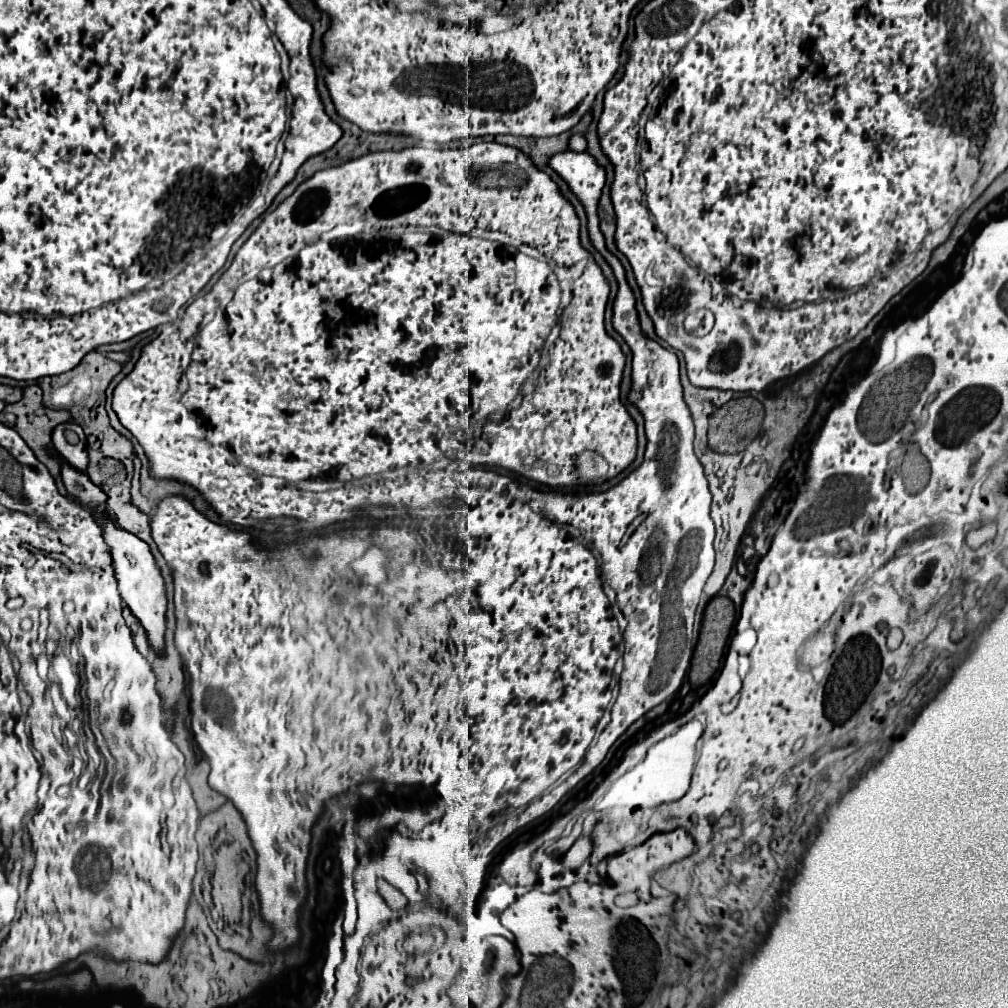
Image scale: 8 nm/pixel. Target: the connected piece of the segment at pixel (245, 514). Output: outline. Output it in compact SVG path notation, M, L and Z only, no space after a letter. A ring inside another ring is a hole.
M476 137L476 138L465 138L465 139L458 139L458 140L453 140L453 141L450 141L450 142L442 142L442 144L438 144L438 142L429 142L429 143L427 143L427 142L424 142L424 140L420 140L420 138L416 138L416 140L418 140L418 144L416 144L416 146L408 146L408 148L402 148L402 150L400 150L400 152L374 152L374 154L366 154L366 156L362 156L362 158L356 158L356 160L350 160L350 162L346 162L346 164L340 164L340 166L334 166L334 168L326 168L326 170L320 170L320 172L316 172L316 174L314 174L314 176L312 176L312 178L308 178L308 180L306 180L306 182L302 182L302 184L300 184L300 186L298 186L298 188L296 188L296 192L294 192L294 194L292 194L292 196L290 196L290 198L286 198L286 200L284 200L284 202L282 202L282 204L280 204L280 206L278 206L278 208L276 208L276 210L274 210L274 212L276 212L276 214L274 214L274 218L270 218L270 214L268 214L268 216L266 216L266 218L264 218L264 220L262 220L262 224L260 224L260 226L258 226L258 230L256 230L256 232L254 232L254 234L252 234L252 236L250 236L250 238L248 238L248 240L246 240L246 244L244 244L244 246L242 246L242 248L240 248L240 250L238 250L238 254L236 254L236 258L234 258L234 262L232 262L232 264L230 264L230 267L229 267L229 268L228 268L228 270L226 270L226 271L225 271L225 272L224 272L224 273L223 273L223 274L222 274L222 275L221 275L221 277L220 277L220 278L219 278L219 280L218 280L218 281L217 281L217 283L216 283L216 284L215 284L215 285L214 285L214 286L213 286L213 288L212 288L212 289L211 289L211 290L209 290L209 291L208 291L208 292L207 292L207 293L206 293L206 294L204 294L204 296L203 296L203 297L201 297L201 298L200 298L200 299L199 299L199 300L197 300L197 298L196 298L196 299L195 299L195 300L194 300L194 301L193 301L193 302L192 302L192 303L191 303L191 304L190 304L190 305L189 305L189 306L188 306L188 307L187 307L187 309L186 309L186 310L185 310L185 312L184 312L184 314L183 314L183 316L180 316L180 318L178 318L178 322L176 322L176 326L174 326L174 324L168 324L168 326L166 326L166 328L164 328L164 330L162 330L162 334L160 334L160 336L158 336L158 338L156 338L156 340L152 340L152 342L150 342L150 344L146 344L146 346L144 346L144 348L142 348L142 356L140 356L140 360L138 360L138 362L136 362L136 366L134 366L134 370L132 370L132 372L130 372L130 374L128 374L128 376L126 376L126 378L124 378L124 380L122 380L122 382L120 382L120 384L118 384L118 386L116 386L116 390L114 390L114 400L112 400L112 408L114 408L114 412L116 412L116 414L118 414L118 418L120 418L120 424L122 424L122 426L124 426L124 428L126 428L126 430L130 430L130 432L132 432L132 436L134 436L134 438L136 438L136 440L138 440L138 444L140 444L140 446L142 446L142 448L144 448L144 452L146 452L146 454L148 454L148 460L150 460L150 468L152 468L152 476L156 476L156 478L178 478L178 480L182 480L182 482L188 482L188 484L192 484L192 486L194 486L194 488L196 488L196 490L198 490L198 492L202 492L202 494L204 494L204 496L206 496L206 500L208 500L208 502L210 502L210 504L212 504L212 506L214 506L214 508L216 508L216 512L218 512L218 514L220 514L220 518L222 518L222 520L226 520L226 522L232 522L232 524L238 524L238 526L244 526L244 528L256 528L256 530L268 530L268 532L282 532L282 534L292 534L292 532L296 532L296 530L306 530L306 532L314 532L314 530L320 530L320 528L324 528L324 526L328 526L328 524L332 524L332 522L344 522L344 520L352 520L352 518L354 518L354 516L356 516L356 514L370 514L370 516L376 516L376 518L396 518L396 516L402 516L402 514L406 514L406 515L408 515L408 516L409 516L409 517L411 517L411 518L419 518L419 519L422 519L422 520L430 520L430 521L431 521L431 522L433 522L433 521L434 521L434 520L438 520L438 519L442 519L442 520L443 520L443 522L444 522L444 521L445 521L445 522L444 522L444 527L446 527L446 528L447 528L447 531L448 531L448 538L450 538L450 539L451 539L451 540L456 540L456 530L464 530L464 528L466 528L466 509L464 509L464 508L466 508L466 506L464 506L464 504L466 504L466 494L464 494L464 492L462 492L462 494L456 494L456 493L457 493L457 489L458 489L458 488L457 488L457 486L461 486L461 485L479 485L479 486L480 486L480 485L484 485L484 486L483 486L483 487L484 487L484 488L494 488L494 484L492 484L492 482L494 482L494 480L492 480L492 472L493 472L493 471L487 471L487 470L485 470L485 469L482 469L482 468L475 468L475 467L469 467L469 465L467 465L467 466L465 466L465 467L468 467L468 469L466 469L466 470L464 470L464 471L463 471L463 470L462 470L462 471L461 471L461 470L460 470L460 467L459 467L459 469L458 469L458 466L457 466L457 465L458 465L458 462L467 462L467 461L463 461L463 460L459 460L459 459L458 459L458 454L462 454L462 448L464 448L464 444L466 444L466 442L468 442L468 452L466 452L466 450L464 450L464 454L466 454L466 458L464 458L464 460L468 460L468 462L469 462L469 463L470 463L470 464L471 464L471 465L472 465L472 466L484 466L484 467L490 467L490 466L491 466L491 467L499 467L499 468L501 468L501 469L505 469L505 470L507 470L507 471L509 471L509 472L515 472L515 471L516 471L516 472L521 472L521 474L522 474L522 468L528 468L528 470L530 470L530 472L532 472L532 474L528 474L528 478L534 478L534 480L540 480L540 482L544 482L544 484L548 484L548 486L554 486L554 474L560 474L560 468L568 468L568 452L574 452L574 456L576 456L576 454L578 454L578 452L584 452L584 450L590 450L590 452L600 452L600 454L602 454L602 456L604 456L604 460L606 460L606 462L608 462L608 466L610 466L610 468L608 468L608 474L610 474L610 476L616 476L616 474L620 474L620 472L622 472L622 470L624 470L624 468L626 468L626 466L628 466L628 464L630 464L630 462L632 462L632 460L634 460L634 456L636 456L636 424L634 424L634 420L632 420L632 418L630 418L630 414L628 414L628 412L626 412L626 408L624 408L624 404L622 404L622 402L620 402L620 390L618 390L618 384L620 384L620 378L622 378L622 370L624 370L624 362L626 362L626 358L624 358L624 354L622 354L622 350L620 350L620 346L618 346L618 342L616 342L616 340L612 340L612 338L610 338L610 336L608 336L608 334L606 334L606 330L604 330L604 310L606 310L606 302L608 302L608 292L610 292L610 286L608 286L608 284L606 284L606 282L604 282L604 278L602 278L602 274L600 274L600 272L602 272L602 270L600 270L600 268L598 268L598 264L596 264L596 262L594 262L594 258L592 258L592 256L590 256L590 252L586 252L586 250L584 250L584 248L582 248L582 246L580 246L580 238L578 238L578 232L580 232L580 222L578 222L578 216L576 216L576 212L574 212L574 208L572 208L572 206L570 206L570 204L568 204L568 202L566 202L566 200L564 200L564 198L562 198L562 194L560 194L560 190L558 190L558 186L556 186L556 184L554 184L554 182L552 182L552 178L550 178L550 176L548 176L548 174L546 174L546 172L542 172L542 170L538 170L538 168L536 168L536 166L534 166L534 164L532 164L532 160L530 160L530 158L526 158L526 154L522 154L522 152L520 152L520 150L516 150L516 148L510 148L510 146L502 146L502 144L492 144L492 142L485 142L485 141L483 141L483 140L481 140L481 137ZM522 244L528 244L528 246L532 246L532 248L536 248L536 250L538 250L538 252L542 252L542 254L544 254L544 256L546 256L546 258L548 258L548 260L550 260L550 262L552 262L552 264L553 264L553 266L554 266L554 272L552 272L552 268L550 268L550 264L548 264L548 262L538 262L538 260L534 260L534 258L530 258L530 256L526 256L526 254L520 254L520 253L521 253L521 252L522 252ZM224 306L226 306L226 308L222 308L222 310L218 310L218 312L216 312L216 318L214 318L214 320L212 320L212 322L210 322L210 324L207 324L207 325L205 325L205 326L204 326L204 327L202 327L202 328L200 328L200 329L199 329L199 331L198 331L198 326L199 326L199 327L200 327L200 325L201 325L201 323L202 323L202 321L203 321L203 320L204 320L204 318L206 318L206 317L209 317L209 313L208 313L208 314L206 314L206 311L207 311L207 310L217 310L217 309L219 309L219 308L221 308L221 307L224 307ZM556 318L558 318L558 324L560 324L560 338L558 338L558 340L556 340L556 342L554 342L554 346L552 346L552 348L550 348L550 362L548 362L548 364L546 364L546 368L544 368L544 372L542 372L542 374L540 374L540 378L538 378L538 386L536 386L536 390L534 390L534 392L532 392L532 394L528 394L528 396L524 396L524 400L522 400L522 404L520 404L520 408L516 408L516 410L512 410L512 411L510 411L510 412L509 412L509 411L508 411L508 409L509 409L509 407L510 407L510 405L511 405L511 406L512 406L512 400L514 400L514 398L516 398L516 394L518 394L518 388L520 388L520 386L522 386L522 382L524 382L524 380L526 380L526 378L528 378L528 374L532 374L532 372L534 372L534 368L536 368L536 366L538 366L538 360L540 360L540 350L542 350L542 346L544 346L544 340L546 340L546 336L548 336L548 334L550 334L550 330L552 330L552 328L554 328L554 324L556 324ZM195 335L196 335L196 348L194 348L194 347L186 347L186 342L188 342L188 340L191 340L191 339L192 339L192 338L193 338L193 337L194 337L194 336L195 336ZM193 348L194 348L194 354L192 354L192 364L190 364L190 368L188 368L188 372L186 372L186 376L188 376L188 380L190 380L190 390L188 390L188 389L189 389L189 386L178 386L178 382L180 382L180 376L182 376L182 372L184 372L184 370L182 370L182 366L180 366L180 360L182 360L182 352L184 352L184 350L192 350L192 351L193 351ZM190 414L192 414L192 416L196 416L196 420L198 420L198 422L200 422L200 424L202 424L202 426L200 426L200 428L204 428L204 432L206 432L206 436L204 436L204 434L202 434L202 430L200 430L200 428L198 428L198 424L196 424L196 422L194 422L194 420L192 420L192 418L190 418ZM478 436L480 436L480 437L481 437L481 438L483 438L483 439L485 439L485 440L486 440L486 441L487 441L487 442L488 442L488 444L489 444L489 449L488 449L488 451L487 451L487 453L486 453L486 454L480 454L480 453L479 453L479 452L480 452L480 450L477 450L477 448L476 448L476 438L478 438ZM260 440L262 440L262 452L264 452L264 454L260 454L260 450L258 450L258 454L252 454L252 446L254 446L254 448L260 448ZM446 458L450 458L450 463L449 463L449 465L448 465L448 466L447 466L447 467L446 467L446 468L444 468L444 464L445 464L445 462L446 462ZM278 478L284 478L284 482L290 482L290 486L298 486L298 484L300 484L300 482L304 482L304 480L314 480L314 478L320 478L320 480L338 480L338 482L340 482L340 484L342 484L342 486L334 486L334 488L330 488L330 490L322 490L322 492L312 492L312 490L300 490L300 488L290 488L290 486L280 486L280 484L278 484Z

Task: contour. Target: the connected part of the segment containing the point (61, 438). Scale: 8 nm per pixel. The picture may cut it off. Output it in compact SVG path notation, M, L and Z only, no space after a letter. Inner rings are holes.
M60 424L52 434L52 446L58 456L62 456L66 462L70 462L70 466L74 466L74 470L86 472L86 436L78 424Z

